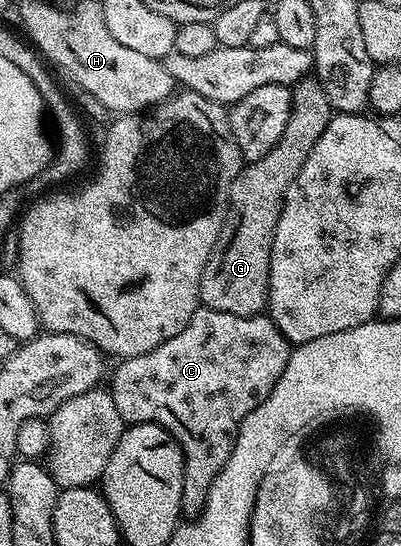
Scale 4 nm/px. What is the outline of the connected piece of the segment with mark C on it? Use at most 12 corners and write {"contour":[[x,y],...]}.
{"contour":[[199,307],[119,363],[127,425],[159,424],[201,512],[292,345],[269,315]]}

